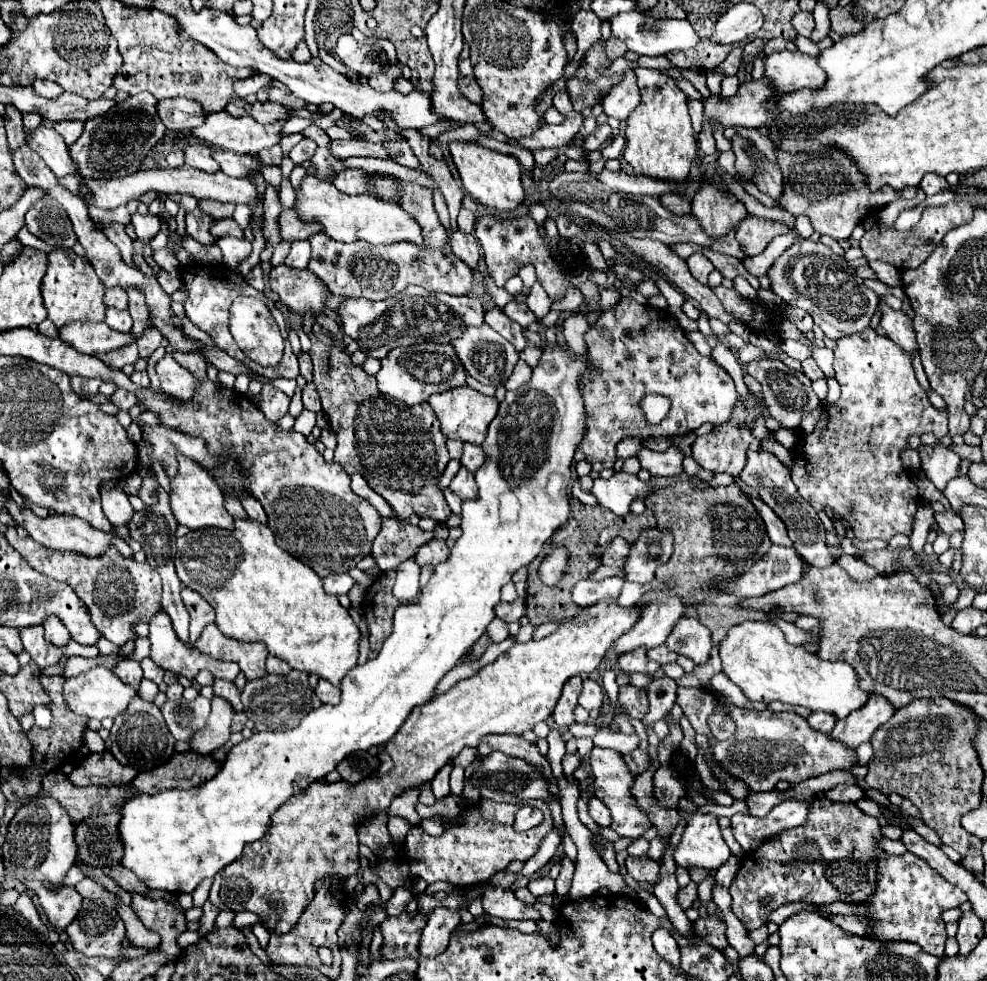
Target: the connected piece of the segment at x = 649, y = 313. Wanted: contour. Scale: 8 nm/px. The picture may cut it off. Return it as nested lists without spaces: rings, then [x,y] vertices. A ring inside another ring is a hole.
[[[625,297],[621,299],[621,303],[603,311],[599,321],[585,333],[585,341],[587,341],[587,355],[597,371],[591,375],[585,375],[583,387],[581,387],[583,399],[589,411],[589,431],[585,433],[585,439],[579,443],[579,447],[585,451],[587,461],[595,471],[615,465],[617,443],[625,437],[675,439],[675,437],[681,437],[681,435],[687,435],[699,429],[707,421],[719,425],[731,419],[735,403],[737,403],[733,379],[729,377],[725,369],[721,369],[719,365],[713,365],[711,357],[701,357],[697,353],[697,349],[687,339],[685,331],[679,327],[677,319],[669,311],[655,309],[649,305],[639,305],[635,299]],[[647,393],[657,393],[657,395],[665,395],[671,399],[671,409],[667,417],[657,425],[651,425],[645,419],[645,413],[639,405],[639,401]]]

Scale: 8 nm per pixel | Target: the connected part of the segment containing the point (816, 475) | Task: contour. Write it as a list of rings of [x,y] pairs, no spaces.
[[[871,327],[837,341],[833,369],[841,385],[841,397],[823,409],[815,429],[805,435],[803,453],[799,435],[799,445],[793,449],[793,483],[797,485],[799,495],[807,499],[815,511],[831,509],[839,513],[851,525],[857,539],[889,541],[897,533],[911,535],[919,491],[909,475],[901,475],[905,473],[901,453],[909,447],[907,439],[913,435],[933,433],[937,439],[945,437],[949,433],[947,411],[935,409],[929,403],[925,389],[915,379],[911,355],[905,353],[903,347],[897,347],[889,337],[879,337]]]

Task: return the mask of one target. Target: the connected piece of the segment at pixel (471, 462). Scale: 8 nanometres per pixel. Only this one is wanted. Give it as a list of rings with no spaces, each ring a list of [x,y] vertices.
[[[465,443],[463,455],[461,455],[461,465],[467,467],[469,471],[477,471],[481,467],[485,459],[485,451],[481,445],[473,445],[473,443]]]

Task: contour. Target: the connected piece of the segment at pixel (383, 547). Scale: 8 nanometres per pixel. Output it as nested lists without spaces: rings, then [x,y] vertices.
[[[385,519],[381,533],[373,541],[371,555],[375,557],[381,571],[397,569],[399,563],[415,557],[419,547],[431,539],[433,531],[423,531],[417,525],[399,519]]]

